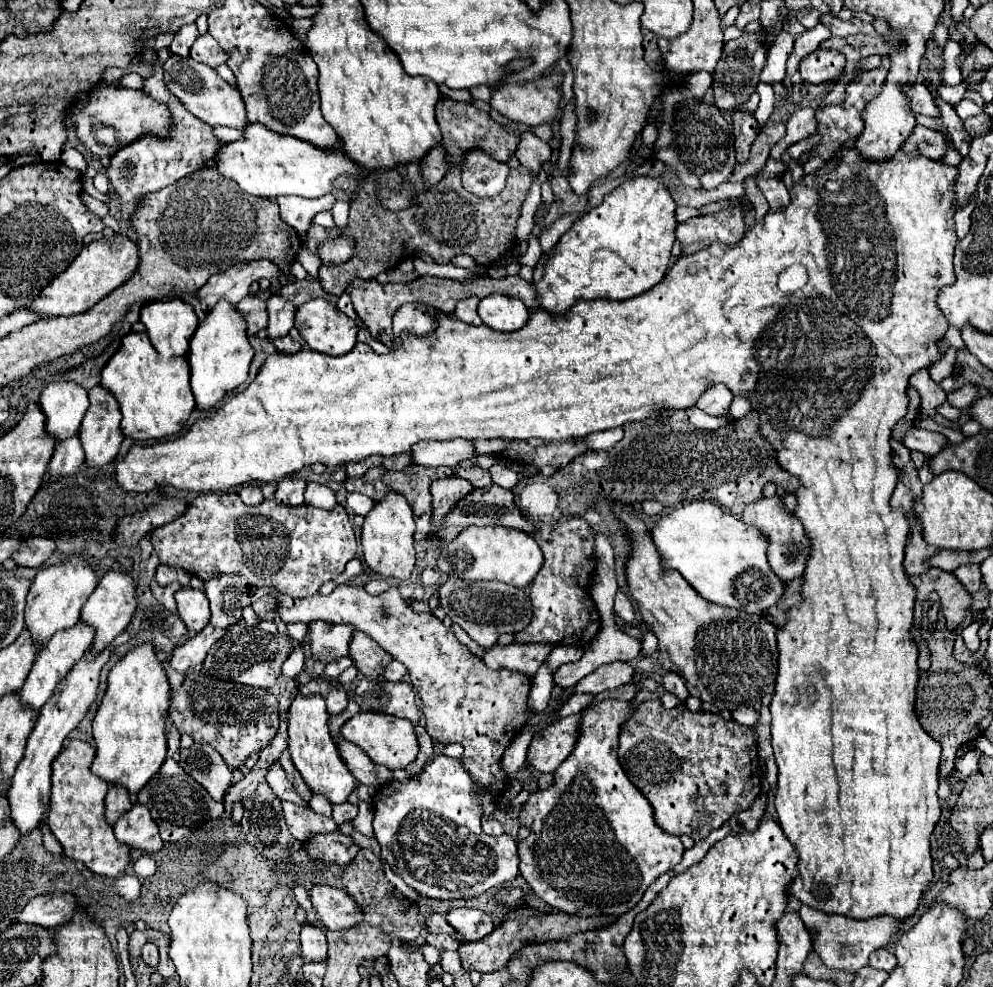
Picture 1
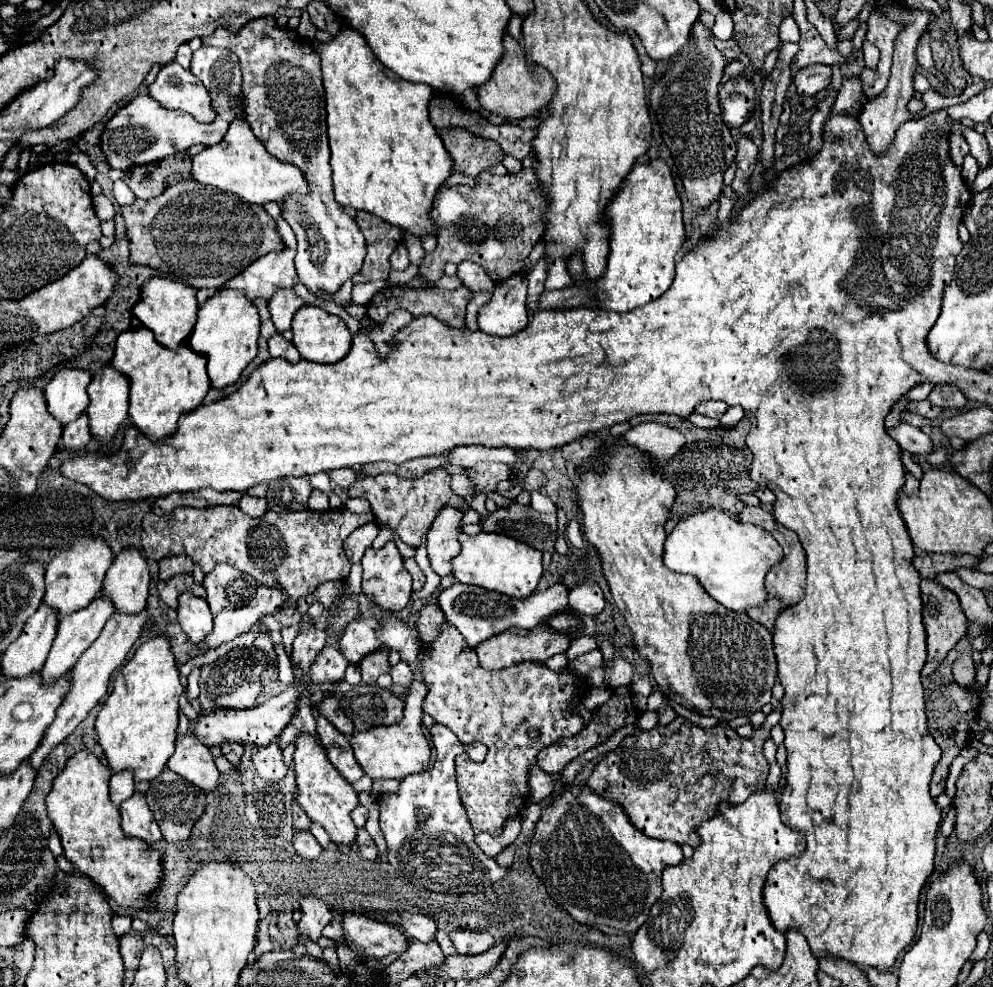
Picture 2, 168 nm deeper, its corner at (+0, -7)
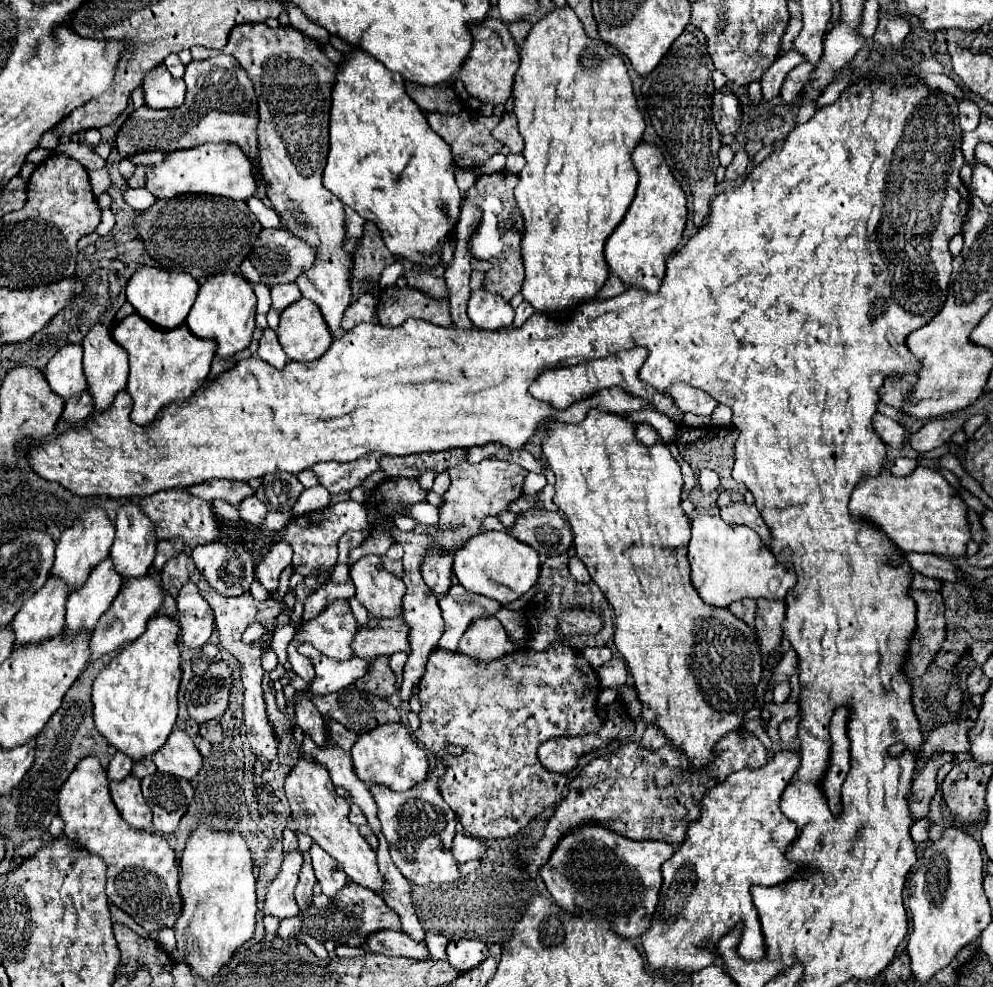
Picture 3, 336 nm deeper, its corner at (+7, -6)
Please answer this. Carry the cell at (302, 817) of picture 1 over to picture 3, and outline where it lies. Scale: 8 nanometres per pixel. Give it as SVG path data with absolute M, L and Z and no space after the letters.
M291 851L285 855L281 871L267 891L265 915L275 915L279 919L285 919L299 914L300 910L294 898L294 889L301 865L303 865L301 851Z

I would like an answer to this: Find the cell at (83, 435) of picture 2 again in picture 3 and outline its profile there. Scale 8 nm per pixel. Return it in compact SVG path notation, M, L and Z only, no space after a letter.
M83 391L79 397L69 399L65 403L65 411L63 411L61 419L69 425L77 425L79 421L87 419L87 415L91 415L91 413L93 413L91 411L91 399L87 399L87 393Z

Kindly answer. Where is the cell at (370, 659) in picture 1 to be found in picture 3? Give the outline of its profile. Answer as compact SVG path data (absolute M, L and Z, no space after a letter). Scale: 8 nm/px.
M381 655L371 661L367 673L355 681L355 687L377 697L389 697L397 691L396 676L389 667L389 657Z

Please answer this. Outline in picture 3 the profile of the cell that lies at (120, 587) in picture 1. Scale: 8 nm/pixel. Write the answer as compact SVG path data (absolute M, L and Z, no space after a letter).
M133 501L119 509L115 521L115 541L111 547L111 561L123 581L145 577L155 557L155 527L143 517L139 505Z

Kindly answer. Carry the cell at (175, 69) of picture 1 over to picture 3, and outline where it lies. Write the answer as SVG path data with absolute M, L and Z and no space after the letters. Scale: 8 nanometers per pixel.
M165 65L155 67L143 79L143 93L145 103L151 109L173 109L183 105L185 101L185 81L175 79Z

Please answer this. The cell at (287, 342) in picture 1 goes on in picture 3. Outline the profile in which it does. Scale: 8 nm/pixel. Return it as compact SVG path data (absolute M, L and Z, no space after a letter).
M273 329L263 331L257 355L259 355L259 359L271 363L275 369L283 369L285 363L289 361L283 347L281 347L281 343L279 343L279 339L277 339L277 333Z

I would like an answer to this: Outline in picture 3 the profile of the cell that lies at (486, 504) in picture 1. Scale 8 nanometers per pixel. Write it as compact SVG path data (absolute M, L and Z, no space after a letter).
M529 509L525 515L517 515L515 525L509 527L509 533L531 545L541 557L565 553L573 543L573 535L565 527L565 519L559 513L539 509Z

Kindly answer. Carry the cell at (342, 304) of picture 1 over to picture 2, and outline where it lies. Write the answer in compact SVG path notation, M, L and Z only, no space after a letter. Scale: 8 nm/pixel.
M377 280L374 282L354 285L351 293L352 302L354 304L369 303L372 298L377 293L385 289L386 286L387 282L384 280Z

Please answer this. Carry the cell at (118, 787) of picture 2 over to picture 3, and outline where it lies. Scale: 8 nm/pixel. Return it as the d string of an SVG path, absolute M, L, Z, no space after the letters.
M115 753L113 761L107 767L109 779L111 781L123 781L127 775L131 775L131 767L133 767L133 763L131 763L131 759L127 759L127 755Z

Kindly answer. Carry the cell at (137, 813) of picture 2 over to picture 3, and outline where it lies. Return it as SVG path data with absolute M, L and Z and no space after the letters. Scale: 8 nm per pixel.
M127 777L127 779L123 779L123 783L109 783L109 789L111 789L113 803L119 809L123 821L127 821L135 829L151 831L153 815L141 795L139 779Z

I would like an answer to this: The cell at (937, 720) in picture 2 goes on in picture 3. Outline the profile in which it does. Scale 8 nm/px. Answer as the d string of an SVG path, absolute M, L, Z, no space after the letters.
M935 753L927 759L927 763L915 773L915 779L913 779L913 793L909 797L909 803L911 803L911 811L913 811L913 817L915 819L921 819L921 817L927 817L929 815L929 803L937 791L937 783L935 783L935 773L937 769L947 761L953 761L955 755L953 753Z

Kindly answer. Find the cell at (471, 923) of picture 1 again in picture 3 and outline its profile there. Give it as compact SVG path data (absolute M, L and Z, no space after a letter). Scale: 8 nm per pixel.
M457 939L447 945L447 955L449 955L449 963L455 969L467 971L477 963L481 963L483 959L487 959L489 949L479 939Z

